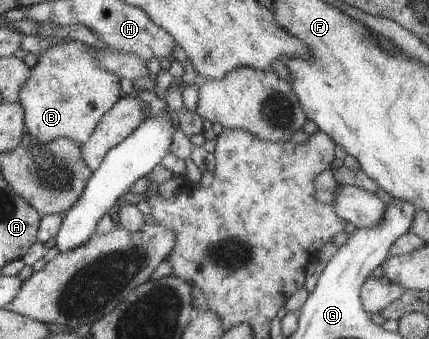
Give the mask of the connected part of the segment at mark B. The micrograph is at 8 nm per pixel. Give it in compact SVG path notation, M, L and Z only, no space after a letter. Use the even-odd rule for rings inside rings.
M59 39L38 56L38 62L19 91L18 102L25 111L25 129L42 144L56 138L68 138L80 145L92 135L101 117L122 97L120 78L100 67L95 51L80 40Z

